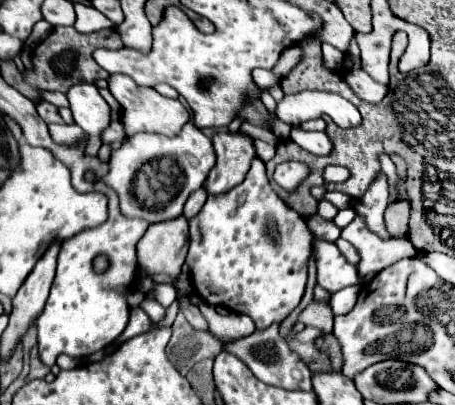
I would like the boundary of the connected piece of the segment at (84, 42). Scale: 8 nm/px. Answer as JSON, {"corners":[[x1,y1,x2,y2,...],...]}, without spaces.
{"corners":[[55,27,47,39,43,39,35,49,33,49,33,63,35,63,35,71,33,73,25,73,25,85,27,89,17,89,21,91,27,99,37,99,41,89,47,91,61,91,67,93,69,87,77,85,77,83,93,83,95,79,107,79,109,73,103,71,95,59,93,59,93,51,105,47,105,49,121,49,123,43,119,39,119,33,109,27,109,29,101,29,95,33,77,33,73,27]]}

